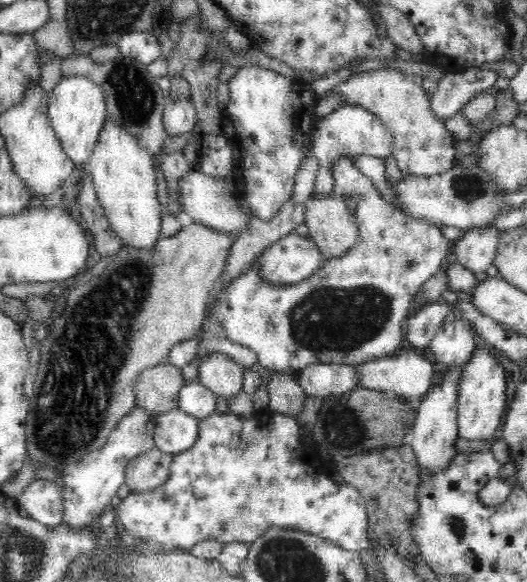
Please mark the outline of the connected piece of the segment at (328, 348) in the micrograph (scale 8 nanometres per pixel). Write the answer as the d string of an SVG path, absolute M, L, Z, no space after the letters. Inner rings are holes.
M348 157L340 158L338 162L334 162L334 166L332 166L330 172L331 175L329 179L335 185L333 194L338 197L349 199L350 201L355 199L358 203L358 210L355 214L356 220L358 221L358 233L360 233L358 244L353 246L340 258L329 259L328 262L326 262L321 269L318 269L316 273L312 274L312 276L293 285L276 286L275 284L266 282L265 278L260 276L259 266L254 262L244 274L238 274L238 278L234 278L226 288L220 288L218 294L213 294L214 306L212 306L210 310L207 310L207 313L212 313L214 319L220 322L220 325L224 327L226 337L232 340L232 342L247 346L250 350L253 350L256 353L257 362L264 368L282 370L282 372L285 373L298 373L308 365L313 364L336 363L354 365L357 363L368 362L368 360L378 360L378 358L394 355L399 349L403 336L400 324L402 324L404 317L406 318L412 312L412 298L416 296L418 290L422 288L422 285L429 278L434 278L434 275L438 272L439 268L442 269L451 260L452 246L454 242L446 239L438 226L431 225L424 219L410 217L410 215L406 215L406 213L402 212L398 206L388 201L384 201L384 199L382 199L382 191L373 184L373 181L368 176L365 176L362 171L352 163L352 159Z

